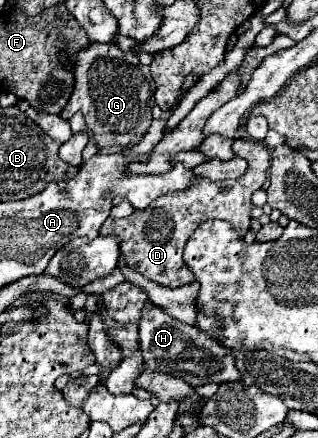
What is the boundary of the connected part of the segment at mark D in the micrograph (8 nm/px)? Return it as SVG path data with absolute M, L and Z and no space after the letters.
M239 138L233 142L233 152L245 158L249 164L249 170L241 178L233 182L213 182L205 176L197 176L197 186L193 186L193 190L181 190L181 194L163 194L157 198L157 202L153 202L153 206L145 210L133 210L131 216L121 220L107 218L99 230L99 236L121 238L121 252L127 266L141 272L145 278L167 288L191 284L193 274L189 274L189 268L183 262L183 248L189 240L189 234L193 234L201 222L219 218L229 222L239 236L245 236L253 208L251 194L263 186L271 166L271 152L263 142Z

